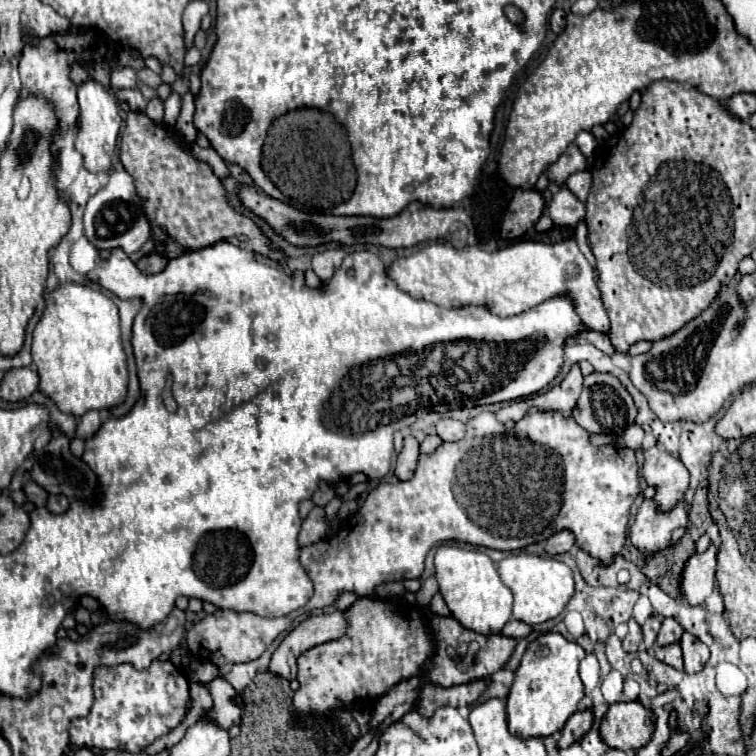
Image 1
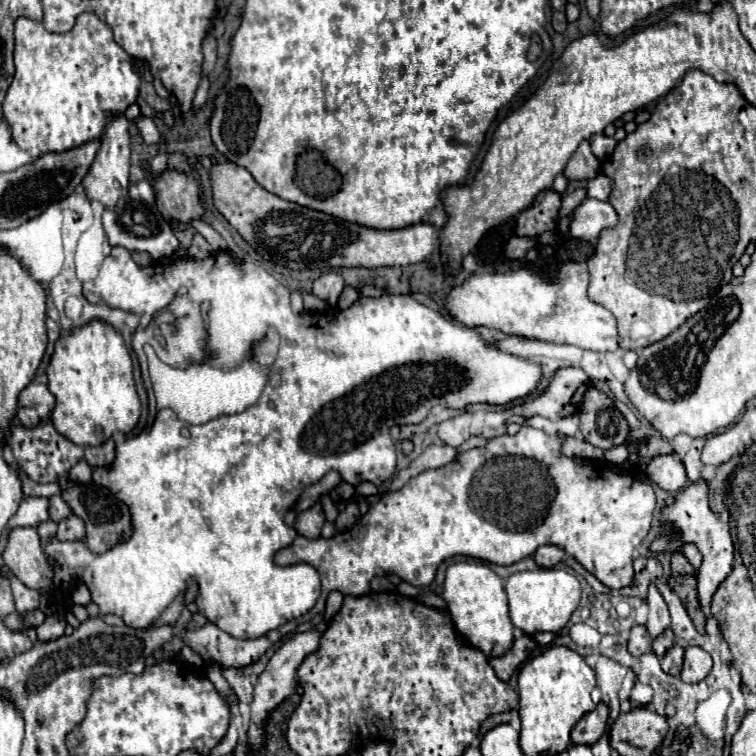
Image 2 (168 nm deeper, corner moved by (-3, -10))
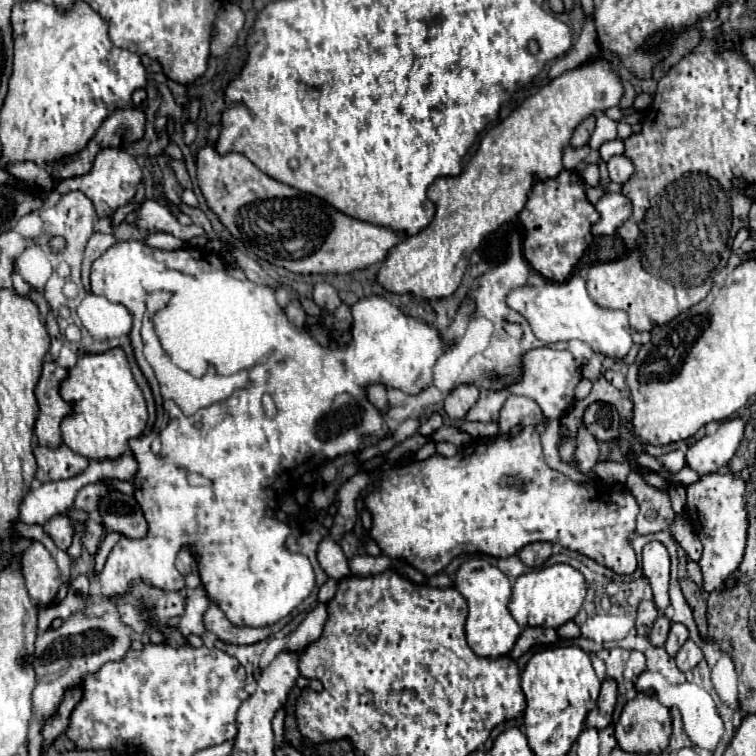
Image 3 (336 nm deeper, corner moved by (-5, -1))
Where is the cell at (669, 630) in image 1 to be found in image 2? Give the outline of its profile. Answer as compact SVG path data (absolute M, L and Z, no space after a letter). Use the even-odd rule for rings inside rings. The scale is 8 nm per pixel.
M666 629L664 633L660 633L660 635L654 639L652 649L654 649L656 657L662 657L672 645L674 645L674 633L672 633L672 629Z

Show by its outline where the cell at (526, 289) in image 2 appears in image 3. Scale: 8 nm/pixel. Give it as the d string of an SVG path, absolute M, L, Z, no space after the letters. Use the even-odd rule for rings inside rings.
M572 274L568 278L568 284L546 282L544 286L524 284L520 288L514 288L506 296L506 304L518 314L522 314L528 320L534 336L546 344L568 342L576 338L590 344L592 350L598 350L608 358L626 356L628 350L632 348L630 324L626 314L622 310L602 308L594 300L590 300L586 280L580 274Z

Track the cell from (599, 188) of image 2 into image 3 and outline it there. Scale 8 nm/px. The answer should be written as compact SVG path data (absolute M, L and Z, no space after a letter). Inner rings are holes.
M612 156L608 160L608 172L610 172L610 178L614 182L622 184L622 182L626 182L630 178L630 174L634 172L634 166L626 156Z

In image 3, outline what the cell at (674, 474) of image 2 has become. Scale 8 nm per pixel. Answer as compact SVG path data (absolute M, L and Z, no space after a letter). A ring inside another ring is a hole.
M674 450L674 452L658 456L658 462L664 468L668 468L670 472L678 472L678 470L682 470L686 466L686 454L684 454L684 450Z

